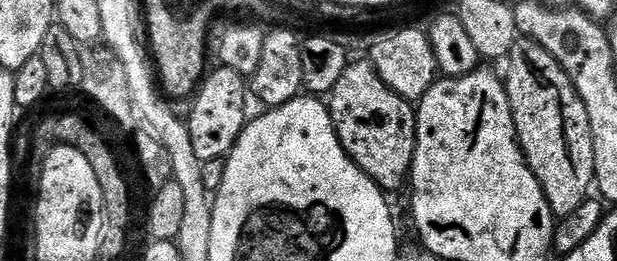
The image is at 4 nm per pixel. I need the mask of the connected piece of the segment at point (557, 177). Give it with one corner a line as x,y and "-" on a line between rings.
517,40
510,48
506,65
502,81
510,100
520,151
534,172
553,215
557,219
570,216
570,212
593,193
596,181
594,140
590,136
586,104
582,104
570,76
566,76
558,60
536,42

